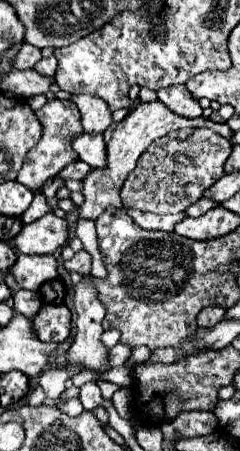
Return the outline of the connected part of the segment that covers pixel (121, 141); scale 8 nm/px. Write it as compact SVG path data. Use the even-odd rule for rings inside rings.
M153 101L153 103L137 105L135 109L131 109L127 113L127 117L123 121L109 125L103 133L103 139L107 145L107 165L105 165L105 169L91 169L87 173L87 177L81 181L81 193L83 193L85 201L83 201L83 205L77 207L79 219L97 219L107 207L121 209L123 203L121 203L119 191L121 191L127 175L135 169L139 155L143 151L147 151L147 147L155 139L159 139L175 129L183 129L183 127L213 127L213 121L203 119L203 117L197 117L197 119L179 117L173 111L169 111L161 101Z

